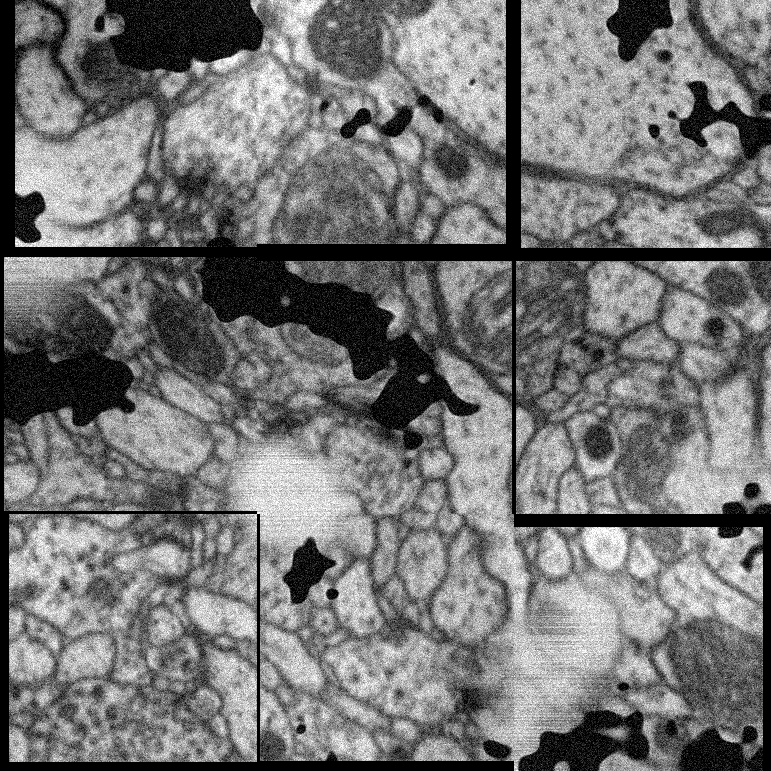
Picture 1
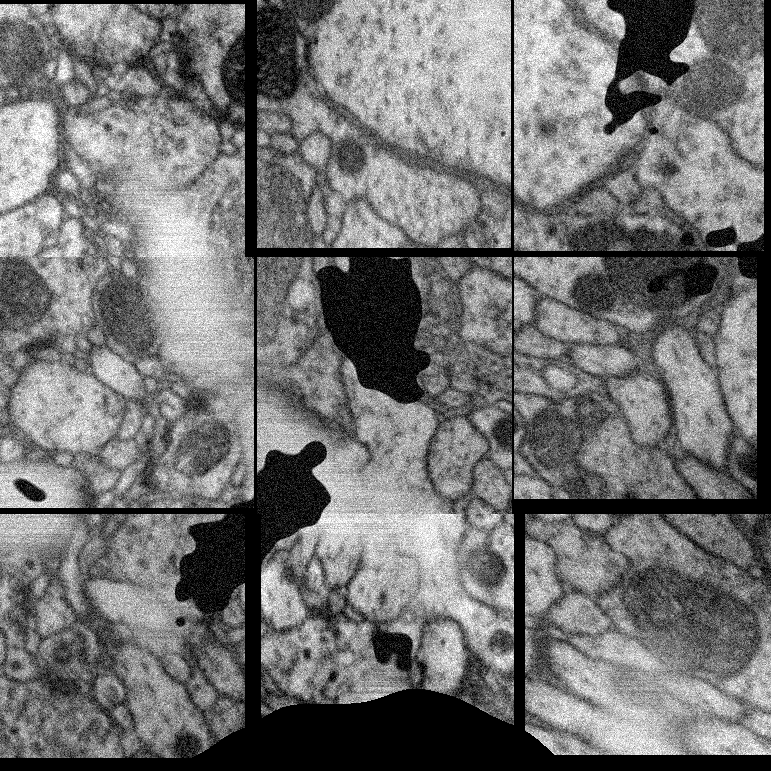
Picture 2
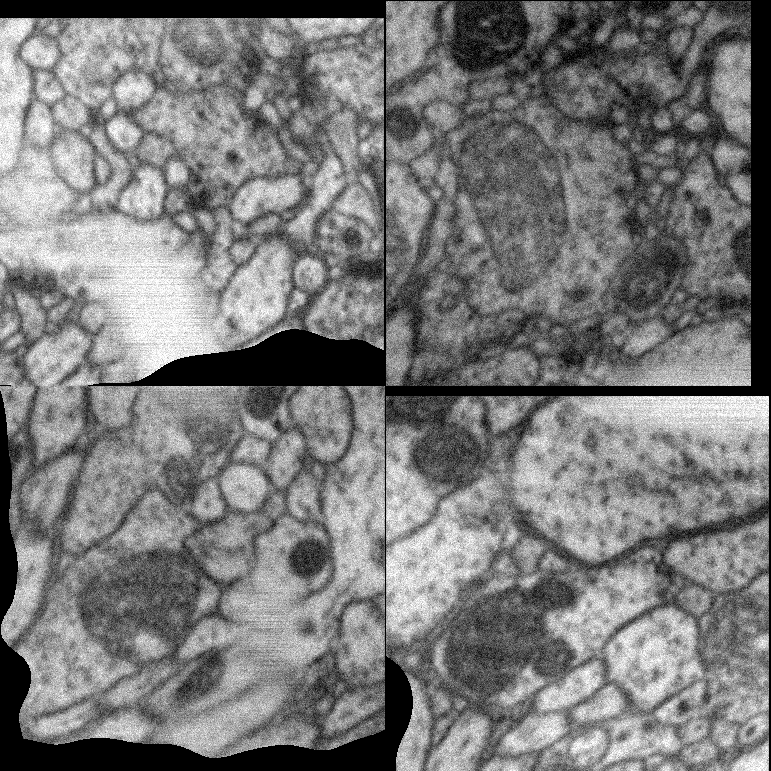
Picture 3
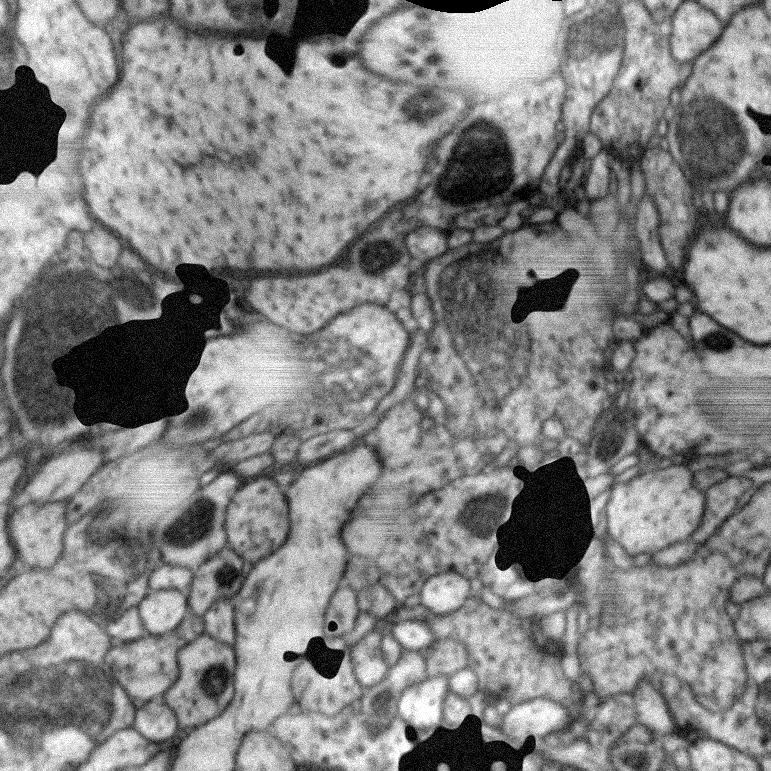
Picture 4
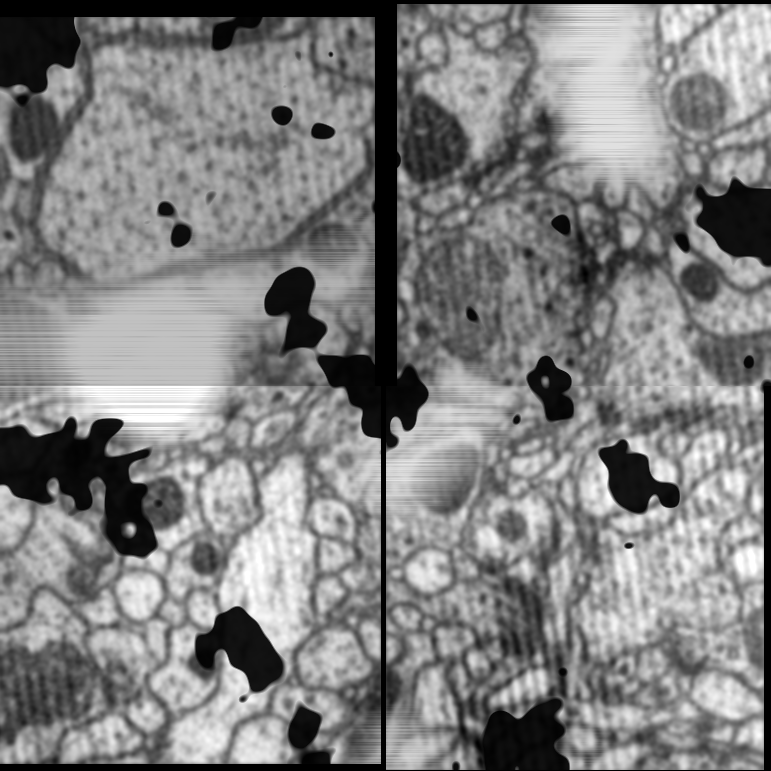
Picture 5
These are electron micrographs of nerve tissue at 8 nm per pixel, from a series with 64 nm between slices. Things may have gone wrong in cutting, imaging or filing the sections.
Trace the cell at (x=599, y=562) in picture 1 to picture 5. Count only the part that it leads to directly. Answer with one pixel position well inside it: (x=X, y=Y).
(x=143, y=594)

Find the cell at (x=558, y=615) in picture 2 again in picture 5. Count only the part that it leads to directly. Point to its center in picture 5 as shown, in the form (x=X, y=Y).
(x=150, y=714)

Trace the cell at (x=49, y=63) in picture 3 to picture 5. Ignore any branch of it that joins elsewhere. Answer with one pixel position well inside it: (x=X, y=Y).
(x=332, y=516)

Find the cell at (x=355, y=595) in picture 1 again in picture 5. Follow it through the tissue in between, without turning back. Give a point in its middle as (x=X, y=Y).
(x=435, y=705)

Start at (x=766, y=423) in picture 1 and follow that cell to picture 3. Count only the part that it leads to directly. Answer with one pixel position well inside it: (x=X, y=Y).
(x=60, y=414)

